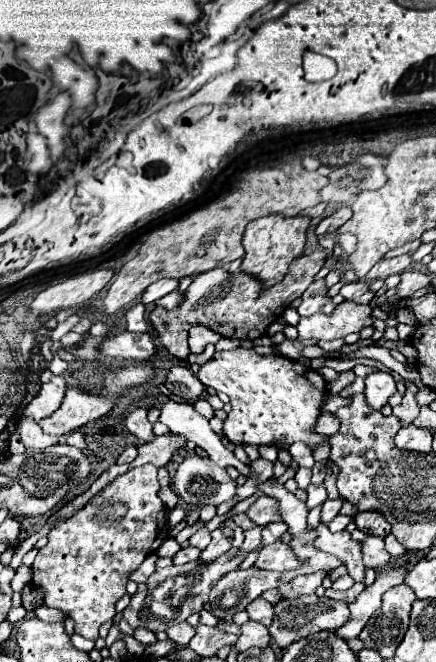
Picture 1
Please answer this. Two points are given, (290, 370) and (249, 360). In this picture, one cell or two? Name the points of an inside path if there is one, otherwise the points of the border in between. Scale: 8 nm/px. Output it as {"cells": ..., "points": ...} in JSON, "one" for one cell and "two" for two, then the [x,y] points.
{"cells":"one","points":[[273,375],[258,370]]}

